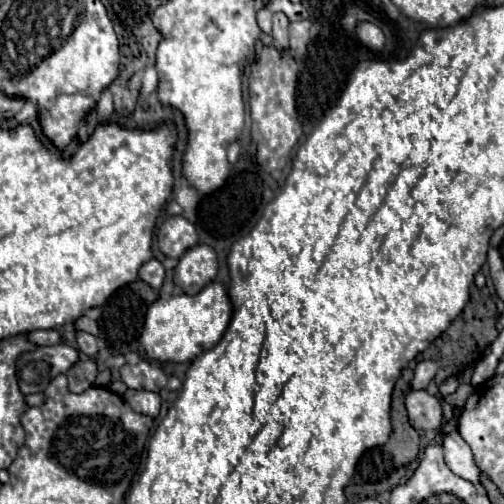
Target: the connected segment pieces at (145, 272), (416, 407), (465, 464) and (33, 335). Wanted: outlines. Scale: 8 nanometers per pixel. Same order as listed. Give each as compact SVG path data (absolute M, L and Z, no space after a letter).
M155 258L147 260L141 268L139 268L139 278L145 280L149 286L153 286L155 290L159 290L163 286L163 280L165 280L165 270L163 270L163 264Z
M427 390L409 392L405 396L405 408L409 422L415 430L429 432L441 424L441 396L429 394Z
M445 434L443 438L443 452L445 452L445 462L447 466L459 474L461 478L471 480L473 484L477 484L477 488L483 488L479 482L481 470L473 460L473 454L469 450L469 446L465 444L465 440L459 434Z
M35 330L35 332L27 332L25 336L29 338L29 342L33 342L37 346L51 346L51 344L61 342L57 330Z

